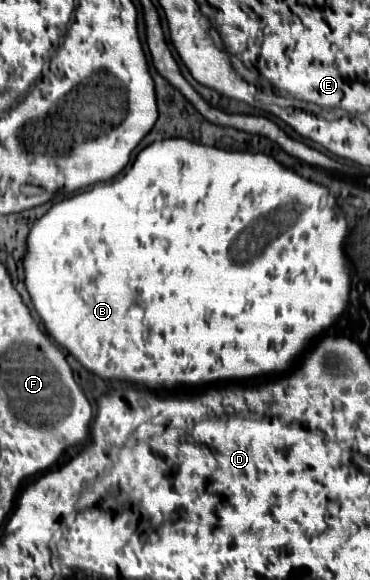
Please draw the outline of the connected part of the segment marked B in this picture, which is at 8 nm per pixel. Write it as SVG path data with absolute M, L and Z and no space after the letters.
M167 138L143 148L123 176L111 182L99 182L91 190L53 204L53 208L33 224L23 258L25 288L47 336L63 346L85 370L99 378L131 382L149 390L175 390L183 386L191 388L229 380L239 382L259 376L275 376L289 372L311 342L345 314L351 292L351 268L343 250L347 234L347 216L339 208L335 196L331 196L331 190L299 176L291 168L285 168L275 158L263 152L227 152L191 140Z

